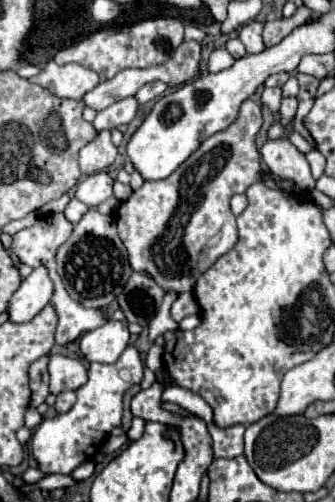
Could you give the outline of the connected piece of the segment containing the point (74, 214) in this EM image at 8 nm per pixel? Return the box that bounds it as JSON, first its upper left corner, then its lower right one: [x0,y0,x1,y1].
[65,199,89,223]

